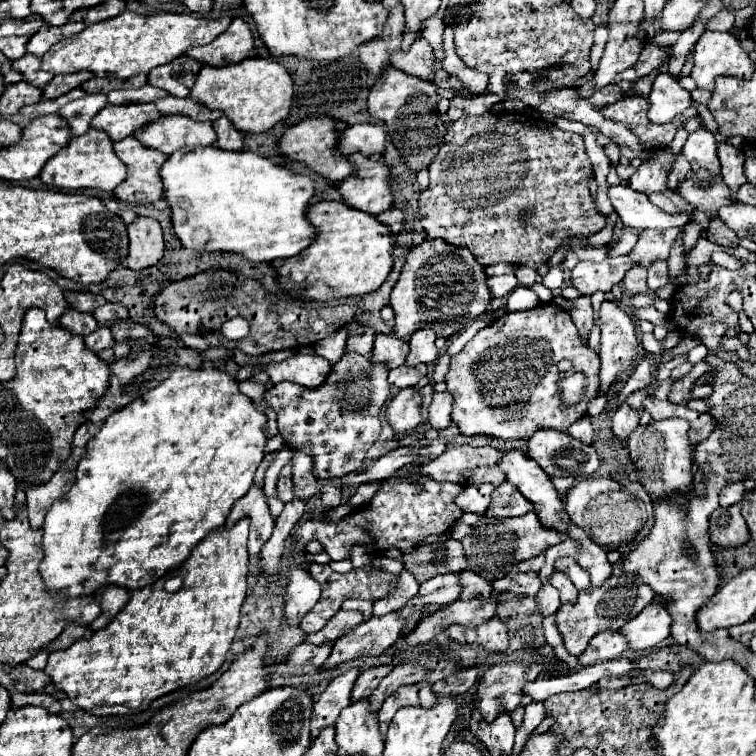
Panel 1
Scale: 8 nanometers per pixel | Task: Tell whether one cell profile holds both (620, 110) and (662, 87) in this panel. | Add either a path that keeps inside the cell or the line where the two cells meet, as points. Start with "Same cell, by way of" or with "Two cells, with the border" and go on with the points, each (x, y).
Two cells, with the border (648, 98), (648, 117), (649, 120), (651, 120), (651, 122), (657, 124), (668, 124), (669, 122), (672, 122), (677, 119)

